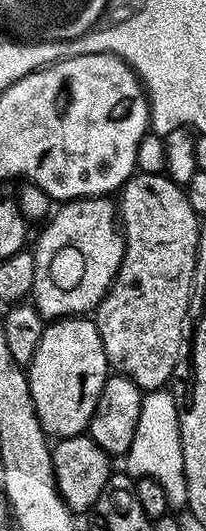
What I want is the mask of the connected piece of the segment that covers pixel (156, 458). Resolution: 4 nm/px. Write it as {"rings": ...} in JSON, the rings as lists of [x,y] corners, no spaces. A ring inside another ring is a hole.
{"rings":[[[152,391],[142,403],[142,419],[138,419],[138,435],[134,435],[134,447],[126,458],[127,472],[136,479],[157,481],[169,506],[181,507],[188,503],[188,480],[184,478],[184,452],[180,442],[181,406],[176,406],[168,391]]]}

